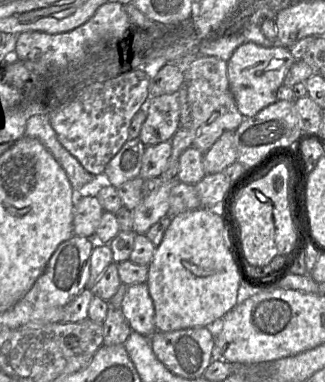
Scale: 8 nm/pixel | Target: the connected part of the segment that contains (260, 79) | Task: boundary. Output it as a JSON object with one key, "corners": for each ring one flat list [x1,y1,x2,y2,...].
{"corners":[[248,42,234,51,227,62,227,76,237,108,245,118,253,117,265,107,277,102,277,91,295,61,288,48,282,45,263,47]]}

